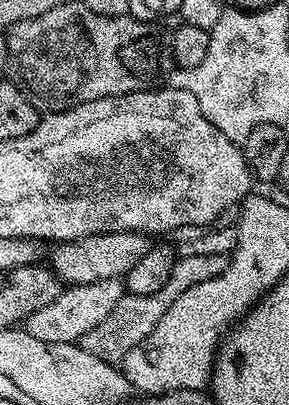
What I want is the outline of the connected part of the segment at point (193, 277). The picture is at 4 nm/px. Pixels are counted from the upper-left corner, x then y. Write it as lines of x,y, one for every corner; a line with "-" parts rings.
221,254
177,257
173,267
173,275
165,287
154,292
153,295
133,296
128,293
124,294
120,303
117,303
117,306
110,311
108,318
103,319
101,323
87,332
79,344
103,362
114,365
120,364
133,347
152,333
153,328
161,321
161,315
179,295
183,294
189,287
197,286
197,284
208,279
217,278
224,273
228,264
228,256

